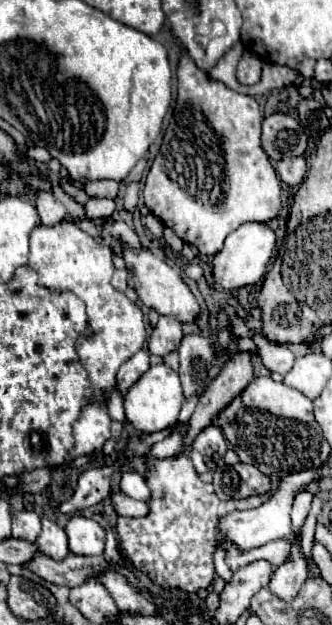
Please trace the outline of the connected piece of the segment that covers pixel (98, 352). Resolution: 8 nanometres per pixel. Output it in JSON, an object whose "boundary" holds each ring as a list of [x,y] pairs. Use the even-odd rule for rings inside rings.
{"boundary":[[[61,221],[53,227],[39,223],[31,231],[31,247],[29,247],[29,267],[39,275],[39,285],[51,289],[55,293],[71,291],[75,293],[87,307],[89,317],[89,331],[77,339],[75,347],[85,367],[93,399],[87,401],[81,409],[79,419],[73,423],[75,433],[75,447],[71,449],[71,461],[89,455],[95,449],[101,449],[105,441],[111,437],[111,417],[109,417],[109,397],[115,389],[115,375],[119,367],[131,359],[139,349],[143,349],[147,337],[147,325],[143,311],[131,303],[121,291],[111,285],[113,277],[113,251],[93,239],[89,233],[81,231],[75,223]]]}

